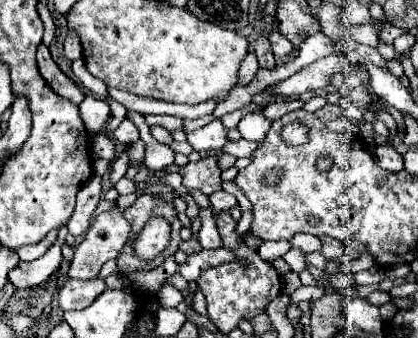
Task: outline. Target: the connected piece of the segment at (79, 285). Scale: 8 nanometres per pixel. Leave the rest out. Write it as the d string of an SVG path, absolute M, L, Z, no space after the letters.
M115 259L107 261L97 278L91 280L77 280L69 278L63 288L59 290L59 306L63 310L83 310L87 308L103 290L106 289L105 278L118 273Z

